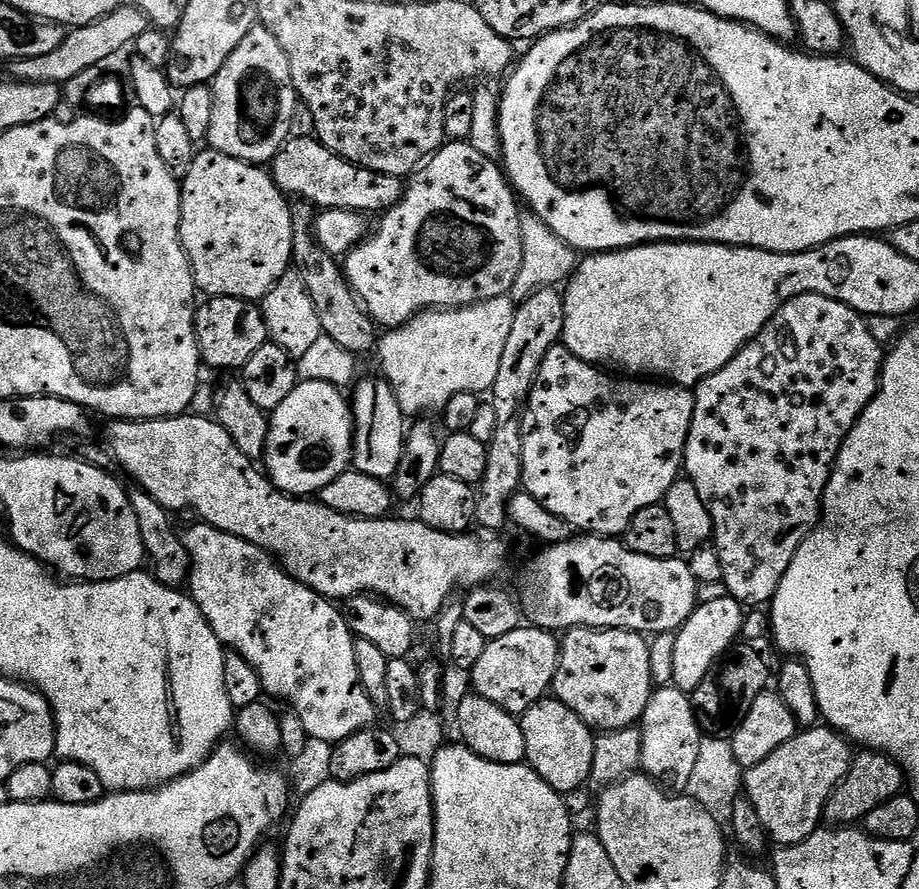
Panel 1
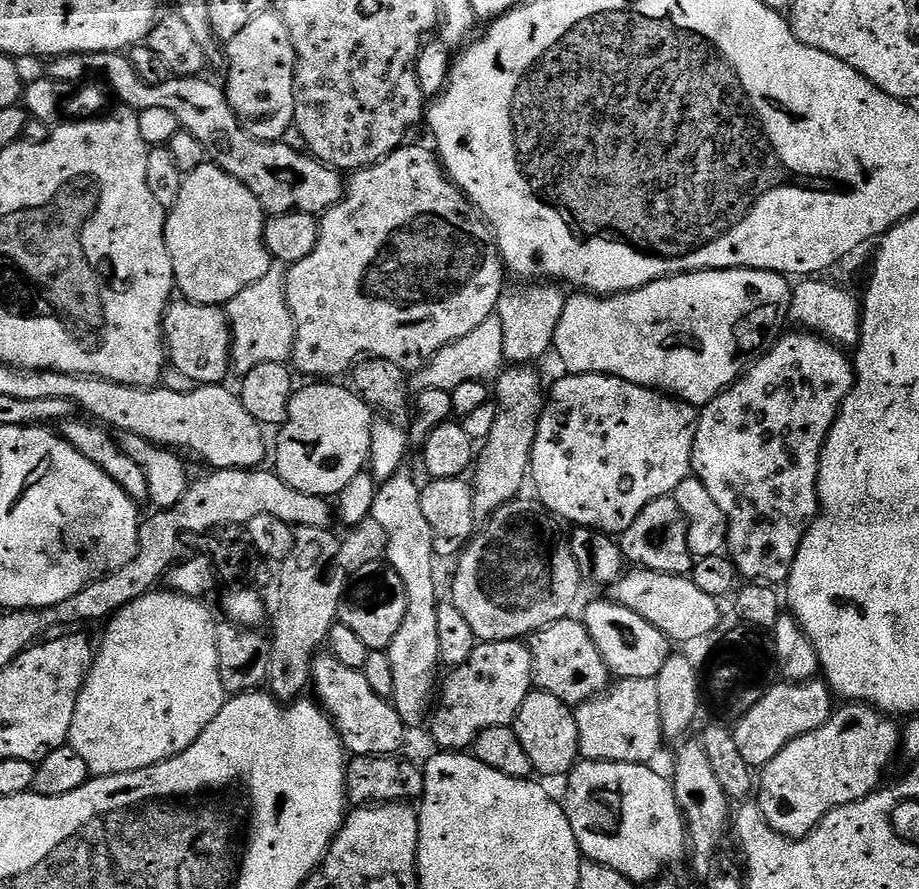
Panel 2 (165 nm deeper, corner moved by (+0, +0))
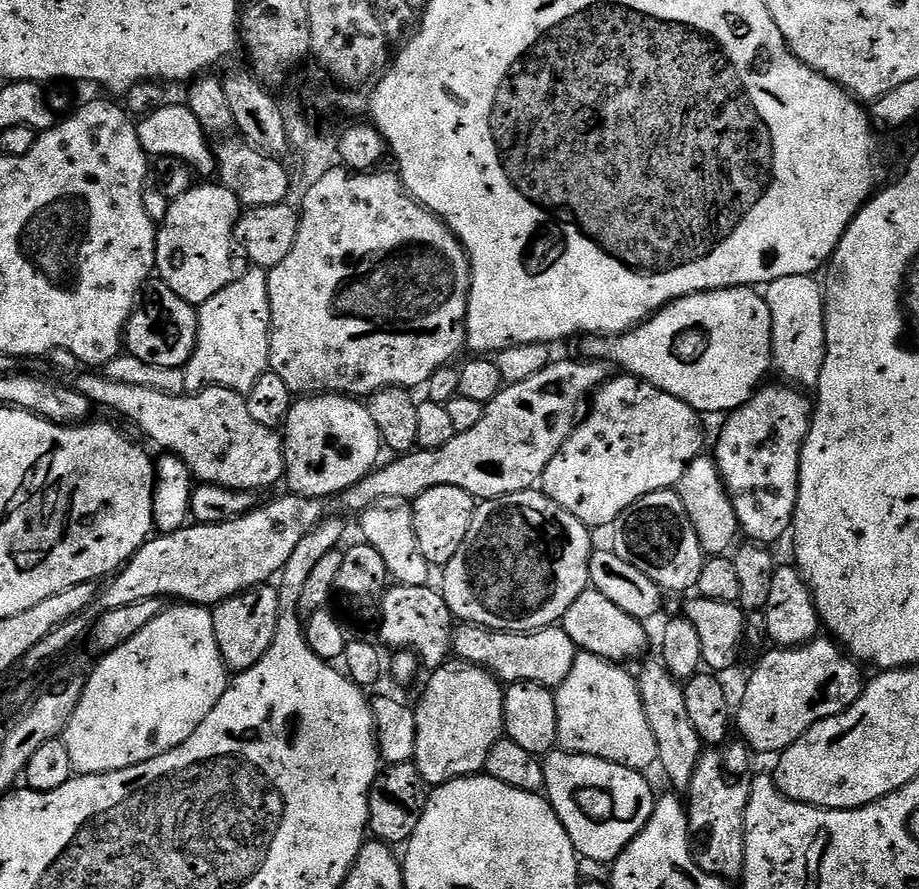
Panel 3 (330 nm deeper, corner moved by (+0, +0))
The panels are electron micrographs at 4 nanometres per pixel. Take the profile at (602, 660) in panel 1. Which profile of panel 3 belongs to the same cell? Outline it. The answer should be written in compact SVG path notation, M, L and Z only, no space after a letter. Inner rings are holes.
M461 623L452 633L452 651L463 663L476 664L479 668L486 669L505 685L534 682L555 690L562 682L566 682L578 649L561 626L539 628L537 632L496 632L492 628L478 628L474 624Z

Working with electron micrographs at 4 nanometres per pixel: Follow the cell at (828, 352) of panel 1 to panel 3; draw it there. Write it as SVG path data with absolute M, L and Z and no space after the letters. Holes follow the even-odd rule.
M775 383L761 387L725 419L728 421L720 428L714 451L741 533L761 546L773 546L789 535L800 489L802 446L812 425L814 407L803 391Z

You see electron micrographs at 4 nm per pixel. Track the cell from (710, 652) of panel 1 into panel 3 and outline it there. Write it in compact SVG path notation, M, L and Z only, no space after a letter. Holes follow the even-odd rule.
M589 588L574 600L574 604L567 610L560 626L566 630L570 640L574 642L579 651L594 654L603 660L612 663L624 664L643 654L648 644L647 628L643 621L614 606L614 602L606 598L604 594L596 589Z

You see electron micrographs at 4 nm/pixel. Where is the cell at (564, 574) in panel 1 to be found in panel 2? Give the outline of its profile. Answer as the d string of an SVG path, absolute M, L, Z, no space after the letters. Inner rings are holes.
M633 567L611 585L613 601L636 611L650 625L657 627L672 642L678 640L700 640L708 636L720 624L720 604L717 597L702 594L688 576L671 576Z

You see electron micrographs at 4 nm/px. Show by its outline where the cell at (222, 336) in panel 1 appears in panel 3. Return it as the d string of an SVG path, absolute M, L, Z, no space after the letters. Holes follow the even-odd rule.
M159 278L149 279L138 297L136 309L124 328L127 355L141 359L150 366L183 369L194 354L198 338L197 309L187 304L166 282Z

